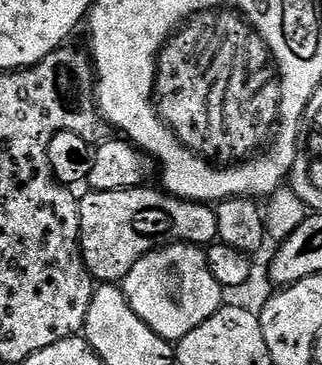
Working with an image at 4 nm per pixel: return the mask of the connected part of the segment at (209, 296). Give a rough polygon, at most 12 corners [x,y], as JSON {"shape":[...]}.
{"shape":[[154,249],[120,288],[178,342],[224,304],[206,254]]}

